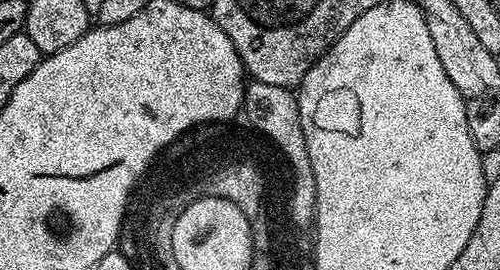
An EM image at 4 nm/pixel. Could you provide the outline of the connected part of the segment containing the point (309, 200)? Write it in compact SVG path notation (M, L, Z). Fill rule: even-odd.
M255 83L250 89L249 113L257 126L270 133L294 162L297 170L297 188L294 197L294 217L299 222L314 220L316 211L316 175L312 175L312 159L308 159L308 147L304 143L304 127L300 123L300 111L298 110L298 99L294 89L284 87L272 87L272 83Z

